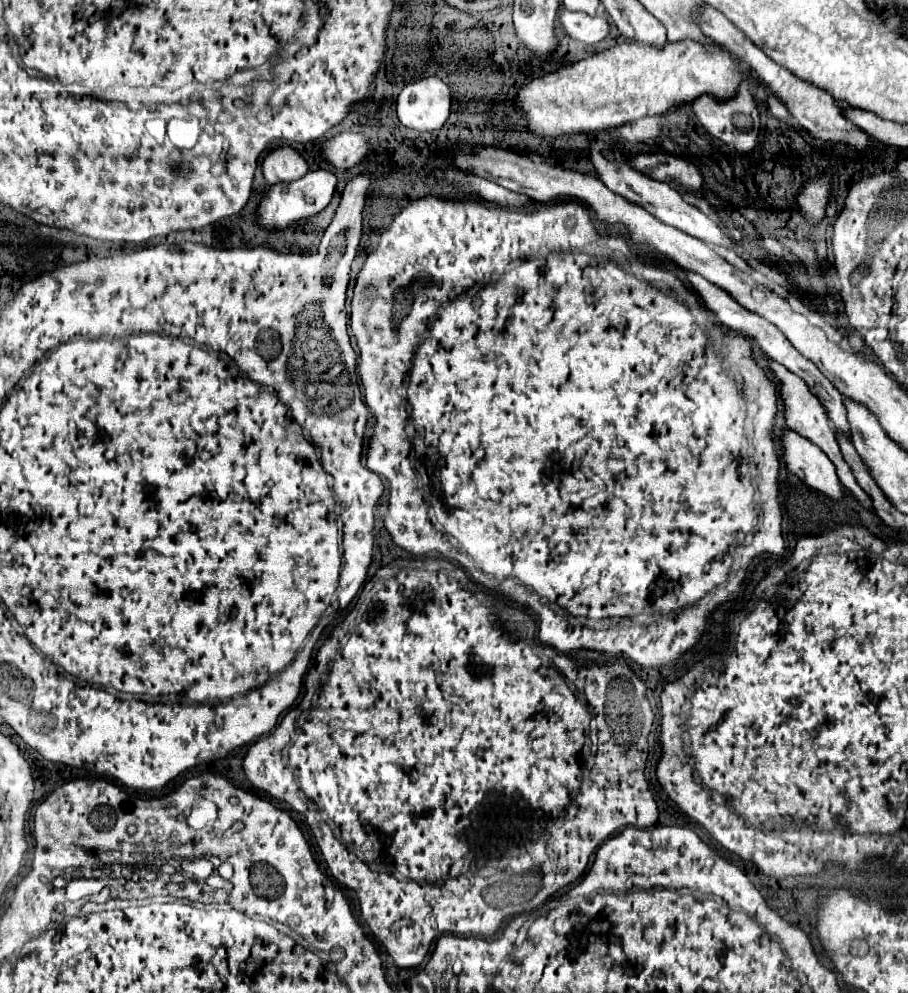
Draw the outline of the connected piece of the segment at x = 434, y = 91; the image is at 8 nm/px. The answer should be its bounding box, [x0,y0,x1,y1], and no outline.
[396,78,450,132]

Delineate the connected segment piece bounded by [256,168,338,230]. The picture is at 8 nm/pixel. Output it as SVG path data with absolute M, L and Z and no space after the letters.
M318 168L314 172L308 172L306 176L302 176L296 182L276 184L274 188L268 190L266 198L260 202L260 206L256 210L258 224L264 226L264 228L278 228L278 230L282 230L282 228L288 228L290 224L294 224L298 220L306 220L306 218L316 216L332 200L332 194L336 190L336 182L338 180L336 180L336 174L332 170Z

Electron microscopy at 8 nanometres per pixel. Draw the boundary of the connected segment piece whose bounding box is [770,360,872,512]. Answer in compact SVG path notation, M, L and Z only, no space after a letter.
M770 360L770 368L772 368L772 372L776 374L776 378L780 380L780 384L782 384L782 398L784 398L784 406L786 406L786 424L788 424L788 428L792 430L792 432L796 432L796 434L800 434L802 438L806 438L806 440L810 440L812 444L816 444L832 462L834 462L834 466L836 466L836 472L838 472L838 478L840 478L840 482L854 494L854 498L858 500L858 504L862 506L862 508L866 508L866 510L870 510L872 512L872 504L870 504L870 496L856 484L856 480L854 480L854 474L852 474L852 470L850 470L850 466L844 462L844 458L842 458L842 452L840 452L840 448L838 448L838 440L836 440L836 432L834 432L834 428L830 426L830 420L828 420L828 416L826 416L826 410L822 408L822 404L818 402L818 398L810 392L810 388L798 378L798 376L794 376L794 374L790 374L790 372L786 372L786 368L782 366L782 364L776 364L776 362L772 362Z

